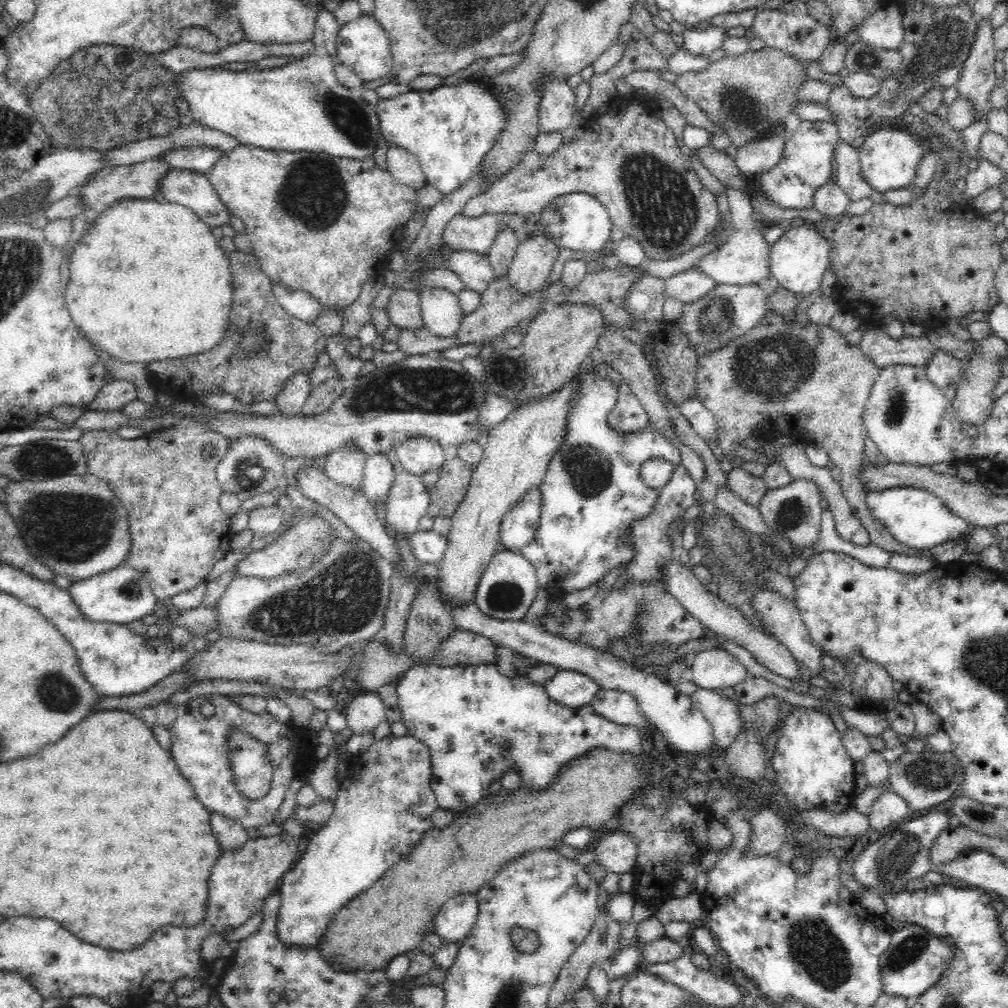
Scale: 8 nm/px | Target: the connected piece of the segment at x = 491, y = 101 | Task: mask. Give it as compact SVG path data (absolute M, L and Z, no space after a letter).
M467 81L463 85L452 87L441 85L429 91L411 90L393 98L381 99L375 106L380 117L382 135L389 145L409 150L418 157L427 185L435 187L444 195L463 188L471 176L476 173L482 157L500 132L505 121L505 112L483 84L474 85Z

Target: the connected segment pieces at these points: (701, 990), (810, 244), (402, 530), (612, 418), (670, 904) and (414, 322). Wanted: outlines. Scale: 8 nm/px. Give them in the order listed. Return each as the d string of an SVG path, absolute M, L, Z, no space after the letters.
M686 953L676 960L645 965L646 973L652 973L672 982L700 997L704 1003L716 1007L731 1007L741 1003L743 986L727 982L711 970L698 968Z
M804 225L791 228L771 249L771 274L774 276L774 280L784 287L784 290L795 294L799 298L799 302L802 302L804 298L808 298L810 294L814 294L816 290L822 288L824 272L830 265L830 252L828 241L816 233L813 228Z
M393 452L392 464L395 478L384 506L386 529L391 535L397 533L411 539L419 531L420 518L429 511L429 491L422 478L404 469Z
M621 382L614 408L607 414L607 423L618 433L636 433L648 429L648 415L628 385Z
M690 892L687 895L674 897L662 902L654 914L663 925L670 922L694 922L703 914L702 894Z
M408 288L398 290L392 294L387 307L391 324L404 329L420 329L425 326L419 293Z

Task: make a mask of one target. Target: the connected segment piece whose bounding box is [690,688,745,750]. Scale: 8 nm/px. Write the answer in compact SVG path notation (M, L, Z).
M698 688L690 698L710 724L714 744L718 749L728 748L734 739L745 731L740 704L735 698L702 688Z

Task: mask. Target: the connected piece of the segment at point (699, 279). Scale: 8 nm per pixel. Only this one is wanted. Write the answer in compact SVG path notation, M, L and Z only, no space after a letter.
M696 266L665 280L664 296L667 294L685 305L702 298L710 290L714 290L717 285L714 279L704 273L699 266Z

